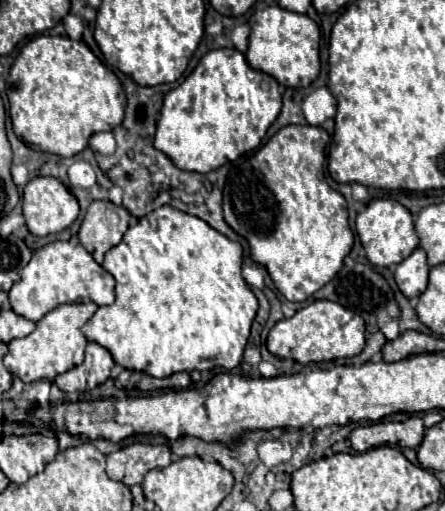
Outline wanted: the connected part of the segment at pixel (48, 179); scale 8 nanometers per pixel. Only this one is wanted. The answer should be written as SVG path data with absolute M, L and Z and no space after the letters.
M37 176L23 190L23 216L33 236L69 228L79 214L77 198L53 176Z

